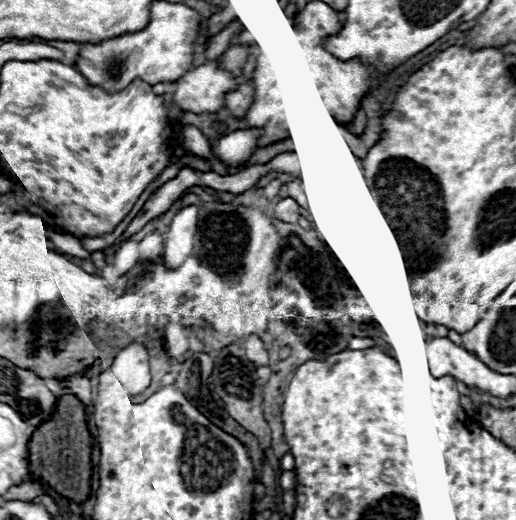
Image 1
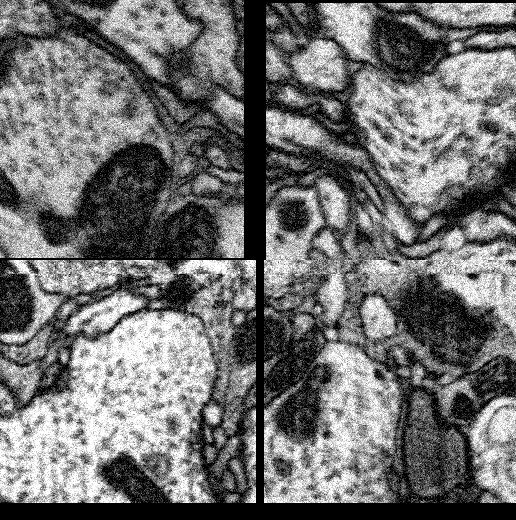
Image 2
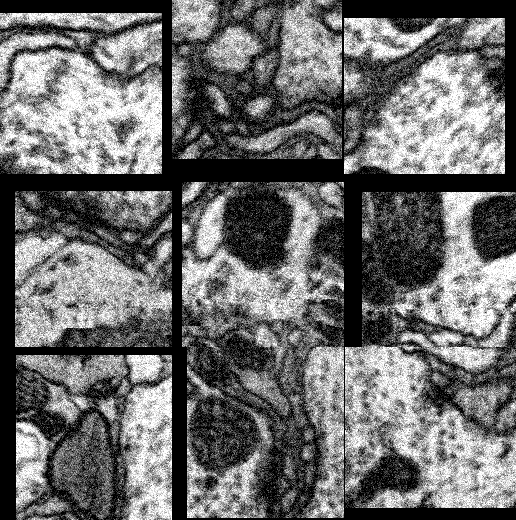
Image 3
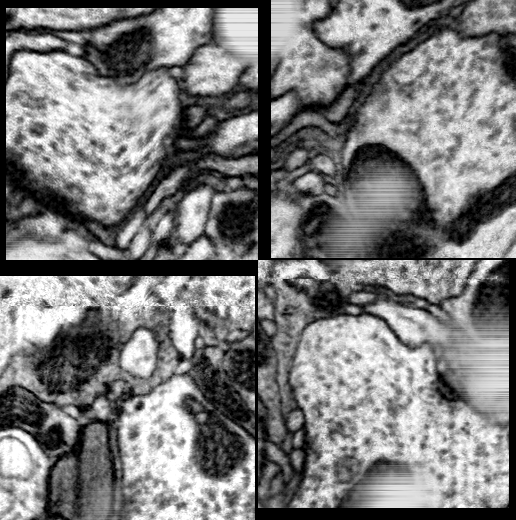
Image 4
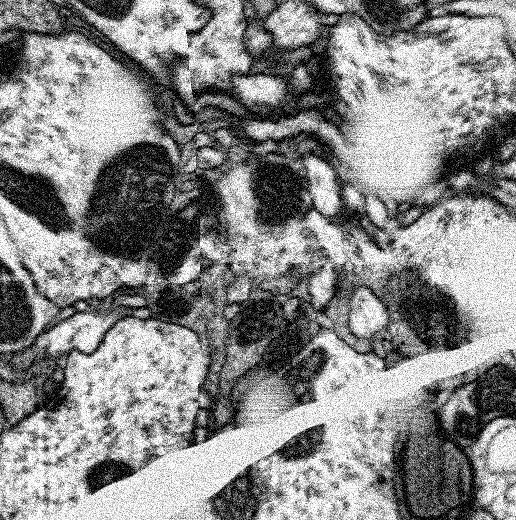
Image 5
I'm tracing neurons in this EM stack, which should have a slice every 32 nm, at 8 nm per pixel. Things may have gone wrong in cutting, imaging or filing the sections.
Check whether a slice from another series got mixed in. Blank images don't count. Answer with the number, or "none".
none

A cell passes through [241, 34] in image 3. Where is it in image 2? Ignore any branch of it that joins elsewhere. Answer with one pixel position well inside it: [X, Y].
[323, 66]

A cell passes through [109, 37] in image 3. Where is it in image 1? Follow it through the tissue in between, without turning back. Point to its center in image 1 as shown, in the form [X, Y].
[159, 54]

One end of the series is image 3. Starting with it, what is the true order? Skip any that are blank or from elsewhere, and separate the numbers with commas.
3, 1, 5, 4, 2

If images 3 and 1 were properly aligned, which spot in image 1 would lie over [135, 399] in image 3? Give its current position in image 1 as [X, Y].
[109, 381]

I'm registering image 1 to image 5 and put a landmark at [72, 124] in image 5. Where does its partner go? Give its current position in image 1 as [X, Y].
[468, 140]

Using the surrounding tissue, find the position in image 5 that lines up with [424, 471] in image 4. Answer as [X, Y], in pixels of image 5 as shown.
[77, 476]

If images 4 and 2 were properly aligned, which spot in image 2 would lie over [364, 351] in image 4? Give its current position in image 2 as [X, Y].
[141, 346]

